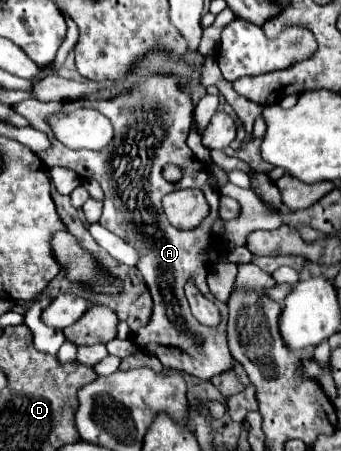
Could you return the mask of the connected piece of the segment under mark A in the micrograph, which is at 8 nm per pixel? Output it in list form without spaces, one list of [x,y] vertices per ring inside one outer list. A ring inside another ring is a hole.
[[[149,77],[141,87],[135,87],[131,93],[119,95],[115,99],[91,100],[89,98],[59,102],[42,102],[37,99],[27,99],[21,101],[17,107],[17,113],[23,115],[34,129],[43,131],[49,135],[53,145],[51,151],[41,155],[43,163],[47,167],[67,167],[73,169],[81,179],[95,179],[103,191],[105,191],[105,203],[103,203],[103,215],[99,223],[121,235],[125,241],[129,241],[141,255],[137,263],[137,271],[141,273],[143,281],[147,283],[151,297],[153,297],[153,315],[149,325],[139,329],[139,333],[133,335],[133,341],[151,351],[151,343],[159,343],[169,349],[179,349],[181,353],[193,357],[193,359],[179,359],[179,365],[171,365],[177,369],[183,369],[203,381],[209,381],[213,375],[225,373],[231,369],[231,353],[227,347],[227,305],[217,301],[205,283],[207,275],[207,265],[201,261],[201,253],[207,245],[215,243],[209,227],[213,221],[219,217],[219,193],[215,193],[209,183],[207,183],[207,169],[205,165],[193,155],[193,151],[187,147],[185,139],[189,133],[189,123],[191,123],[191,113],[193,105],[189,99],[189,91],[185,89],[183,81],[177,81],[173,77]],[[80,107],[94,108],[103,113],[105,117],[111,119],[115,127],[115,141],[113,147],[103,149],[103,151],[87,151],[87,149],[69,149],[53,136],[47,123],[49,114],[66,111],[71,112]],[[173,163],[179,165],[183,171],[181,181],[169,183],[163,179],[161,169],[163,165]],[[185,187],[195,187],[205,191],[207,203],[211,207],[211,213],[205,217],[205,221],[189,231],[173,227],[163,209],[161,209],[161,197],[171,193],[173,189],[185,189]],[[189,279],[197,279],[199,291],[211,299],[219,311],[221,311],[221,323],[217,327],[203,327],[189,311],[189,303],[185,299],[183,287]]]

